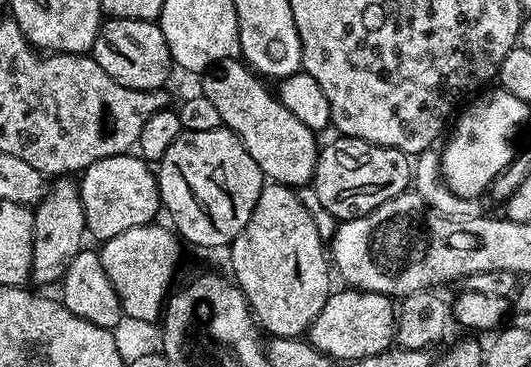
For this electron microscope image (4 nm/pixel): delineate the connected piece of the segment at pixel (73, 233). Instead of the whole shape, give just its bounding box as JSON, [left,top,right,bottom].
[30,176,87,288]

